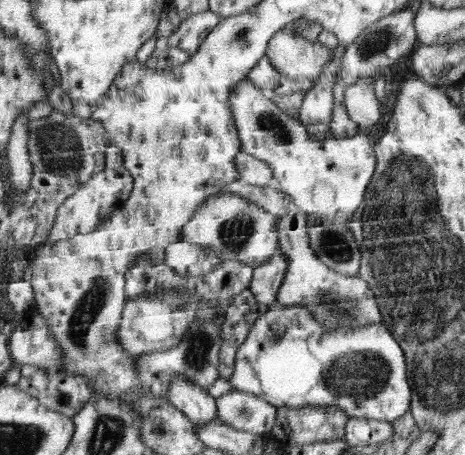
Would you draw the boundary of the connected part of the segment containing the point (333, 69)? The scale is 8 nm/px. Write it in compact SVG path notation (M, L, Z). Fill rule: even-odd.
M338 43L333 49L332 61L324 67L323 73L316 80L316 85L308 90L304 98L301 113L298 118L305 125L318 125L332 121L333 111L336 105L334 87L340 77L340 68L347 47Z

